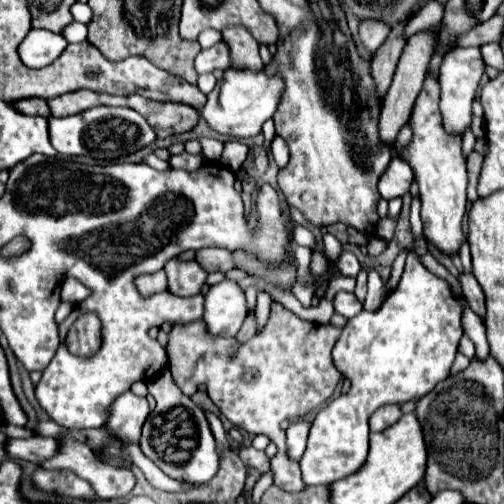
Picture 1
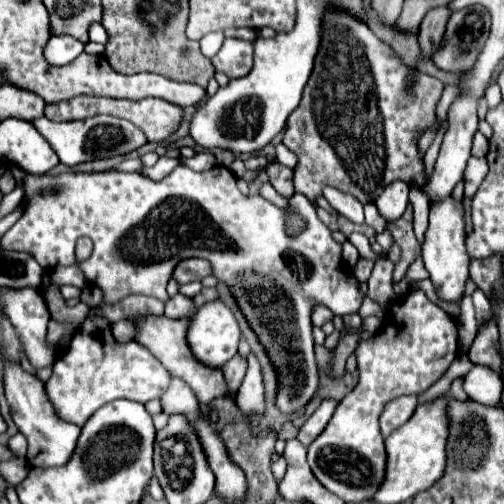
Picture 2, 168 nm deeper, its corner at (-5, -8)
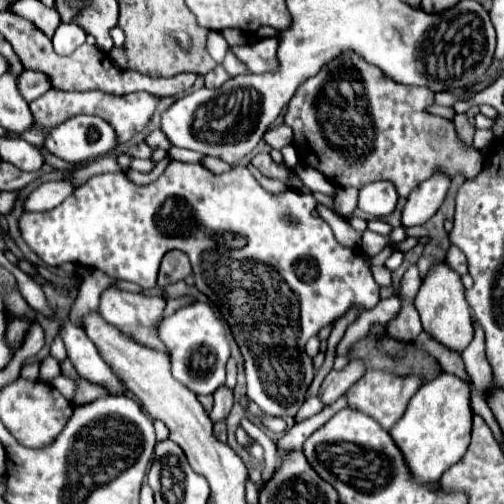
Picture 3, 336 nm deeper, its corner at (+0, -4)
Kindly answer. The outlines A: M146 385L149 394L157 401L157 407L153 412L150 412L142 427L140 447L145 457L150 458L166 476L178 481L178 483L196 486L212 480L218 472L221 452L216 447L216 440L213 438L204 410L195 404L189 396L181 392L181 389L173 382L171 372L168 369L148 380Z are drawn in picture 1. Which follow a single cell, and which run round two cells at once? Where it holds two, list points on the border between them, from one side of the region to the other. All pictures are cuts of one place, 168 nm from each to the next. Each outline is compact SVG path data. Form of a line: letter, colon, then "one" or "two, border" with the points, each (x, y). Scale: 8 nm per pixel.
A: one

